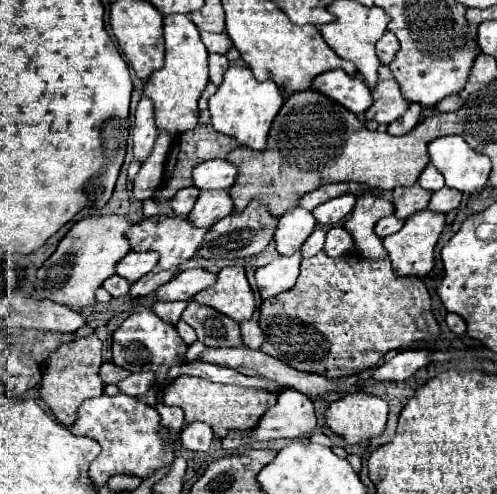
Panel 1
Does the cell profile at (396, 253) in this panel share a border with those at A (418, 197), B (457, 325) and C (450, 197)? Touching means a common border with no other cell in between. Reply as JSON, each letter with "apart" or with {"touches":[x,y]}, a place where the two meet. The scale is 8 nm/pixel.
{"A":{"touches":[416,212]},"B":"apart","C":{"touches":[436,211]}}

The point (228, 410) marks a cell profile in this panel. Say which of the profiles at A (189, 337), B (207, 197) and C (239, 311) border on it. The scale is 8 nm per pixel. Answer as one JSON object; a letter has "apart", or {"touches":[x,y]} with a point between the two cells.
{"A":"apart","B":"apart","C":"apart"}

